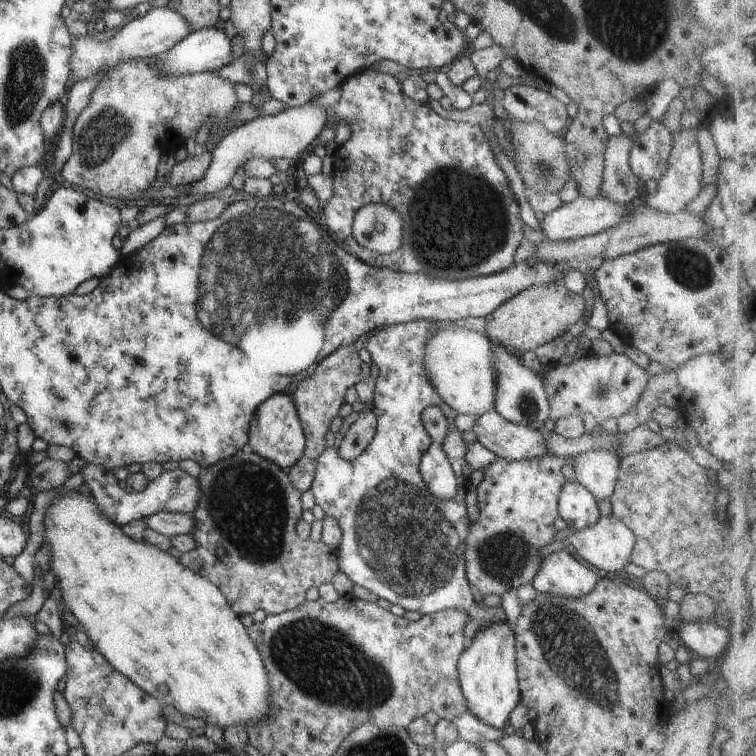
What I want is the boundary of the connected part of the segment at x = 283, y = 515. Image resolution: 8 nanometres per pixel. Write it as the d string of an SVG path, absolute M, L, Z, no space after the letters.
M239 449L231 458L219 460L211 468L207 468L207 472L199 478L198 487L199 498L193 512L190 514L194 520L194 531L191 536L194 538L196 545L194 549L181 553L177 560L181 563L181 566L188 568L195 574L199 574L200 577L206 578L215 588L218 588L236 615L252 614L257 608L264 610L267 615L295 608L304 601L306 590L309 587L318 587L321 583L329 583L337 572L336 552L334 550L325 546L320 540L312 541L309 538L301 540L296 536L295 525L300 519L302 512L302 506L300 505L302 492L293 486L292 482L288 479L288 474L285 474L282 468L275 463L261 458L257 453L245 453Z

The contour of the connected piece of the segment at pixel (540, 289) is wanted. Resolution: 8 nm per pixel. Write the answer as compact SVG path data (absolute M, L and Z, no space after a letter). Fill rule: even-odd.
M561 280L539 286L531 285L511 295L495 310L484 316L486 323L484 334L491 343L505 347L519 356L572 330L575 322L583 319L583 312L585 301L581 294L574 294Z

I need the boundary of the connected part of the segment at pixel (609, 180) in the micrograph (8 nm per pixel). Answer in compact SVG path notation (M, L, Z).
M623 132L608 136L599 196L610 201L628 203L637 194L637 178L630 171L628 163L632 145L633 138L627 137Z

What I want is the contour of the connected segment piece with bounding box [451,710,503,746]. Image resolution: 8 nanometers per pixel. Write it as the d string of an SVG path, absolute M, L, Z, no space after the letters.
M468 710L458 714L452 721L457 729L458 738L462 741L477 746L479 742L495 741L503 735L500 729L493 728L481 722L474 714Z

